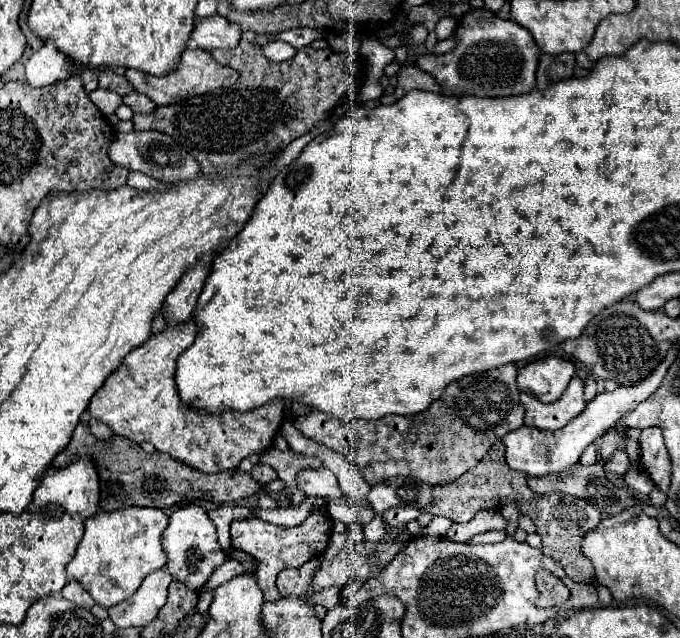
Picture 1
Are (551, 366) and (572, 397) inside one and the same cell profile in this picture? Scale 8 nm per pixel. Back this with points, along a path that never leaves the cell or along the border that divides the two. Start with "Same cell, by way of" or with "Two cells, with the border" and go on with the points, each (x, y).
Two cells, with the border (520, 393), (526, 392), (544, 403), (555, 402), (556, 399), (562, 396), (569, 382), (576, 375)

